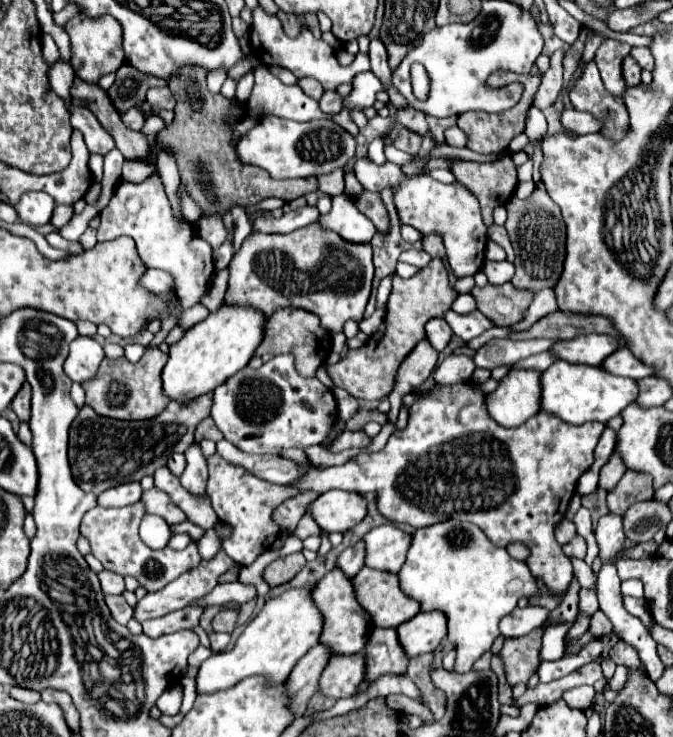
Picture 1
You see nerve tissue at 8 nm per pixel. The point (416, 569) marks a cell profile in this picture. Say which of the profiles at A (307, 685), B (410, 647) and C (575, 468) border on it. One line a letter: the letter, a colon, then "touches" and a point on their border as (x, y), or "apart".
A: apart
B: touches (443, 614)
C: touches (469, 522)

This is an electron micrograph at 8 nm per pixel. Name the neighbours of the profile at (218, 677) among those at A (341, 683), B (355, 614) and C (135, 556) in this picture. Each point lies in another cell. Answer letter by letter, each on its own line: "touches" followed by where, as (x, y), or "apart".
A: apart
B: touches (319, 610)
C: apart

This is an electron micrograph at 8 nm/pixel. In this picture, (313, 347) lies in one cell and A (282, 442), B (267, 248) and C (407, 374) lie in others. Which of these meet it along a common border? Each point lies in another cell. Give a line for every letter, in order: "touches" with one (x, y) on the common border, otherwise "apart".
A: touches (294, 363)
B: touches (305, 310)
C: apart

